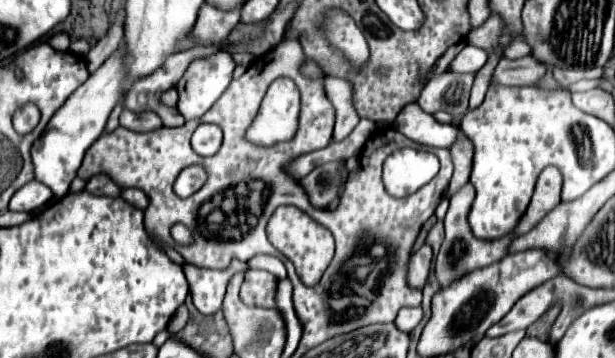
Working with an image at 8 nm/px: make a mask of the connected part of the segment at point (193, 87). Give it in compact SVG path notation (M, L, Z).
M219 50L213 56L197 58L185 70L185 76L177 84L179 102L177 110L185 120L201 118L211 104L225 92L233 78L233 58L229 52Z

